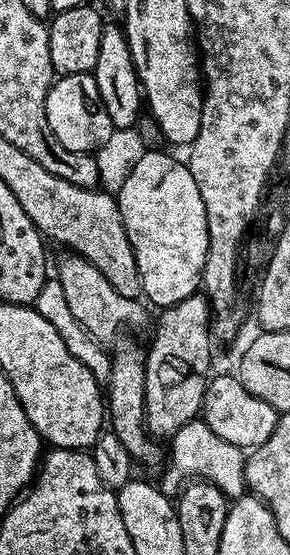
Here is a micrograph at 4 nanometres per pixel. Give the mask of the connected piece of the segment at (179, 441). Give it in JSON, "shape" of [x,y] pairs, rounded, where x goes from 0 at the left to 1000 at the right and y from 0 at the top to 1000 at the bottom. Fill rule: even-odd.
{"shape":[[[676,751],[655,762],[631,766],[590,786],[583,804],[590,813],[583,805],[576,832],[555,852],[562,856],[541,874],[548,883],[576,894],[607,897],[645,870],[672,865],[748,874],[790,903],[828,899],[848,890],[841,811],[783,795],[766,795],[762,787],[752,787],[697,753]]]}

